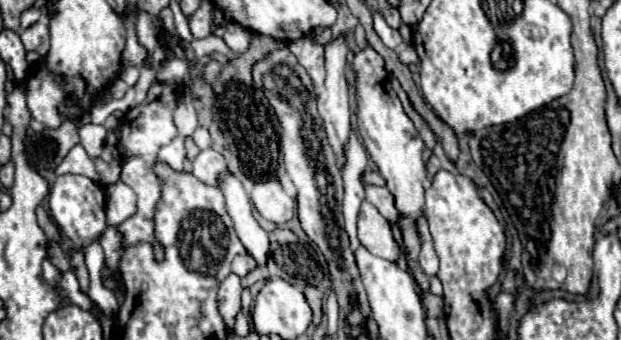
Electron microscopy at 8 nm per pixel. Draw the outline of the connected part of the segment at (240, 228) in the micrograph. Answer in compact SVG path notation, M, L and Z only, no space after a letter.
M223 171L219 173L219 189L225 197L227 213L233 219L239 241L245 245L247 253L257 261L257 265L267 265L269 235L253 215L253 203L241 179L237 179L231 171Z

